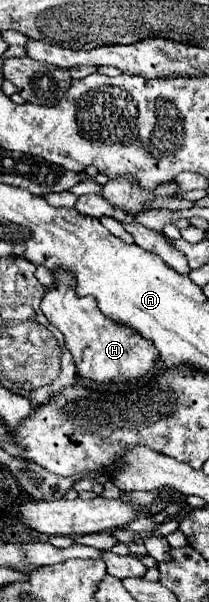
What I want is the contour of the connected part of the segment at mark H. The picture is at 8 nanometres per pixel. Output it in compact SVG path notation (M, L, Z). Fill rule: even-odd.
M60 267L52 275L54 275L54 287L46 289L40 309L46 315L46 319L64 333L66 349L72 353L78 373L96 383L112 383L112 381L128 383L146 377L152 371L154 361L158 359L152 341L148 341L128 325L104 317L94 297L78 297L76 277L70 271L66 273Z

